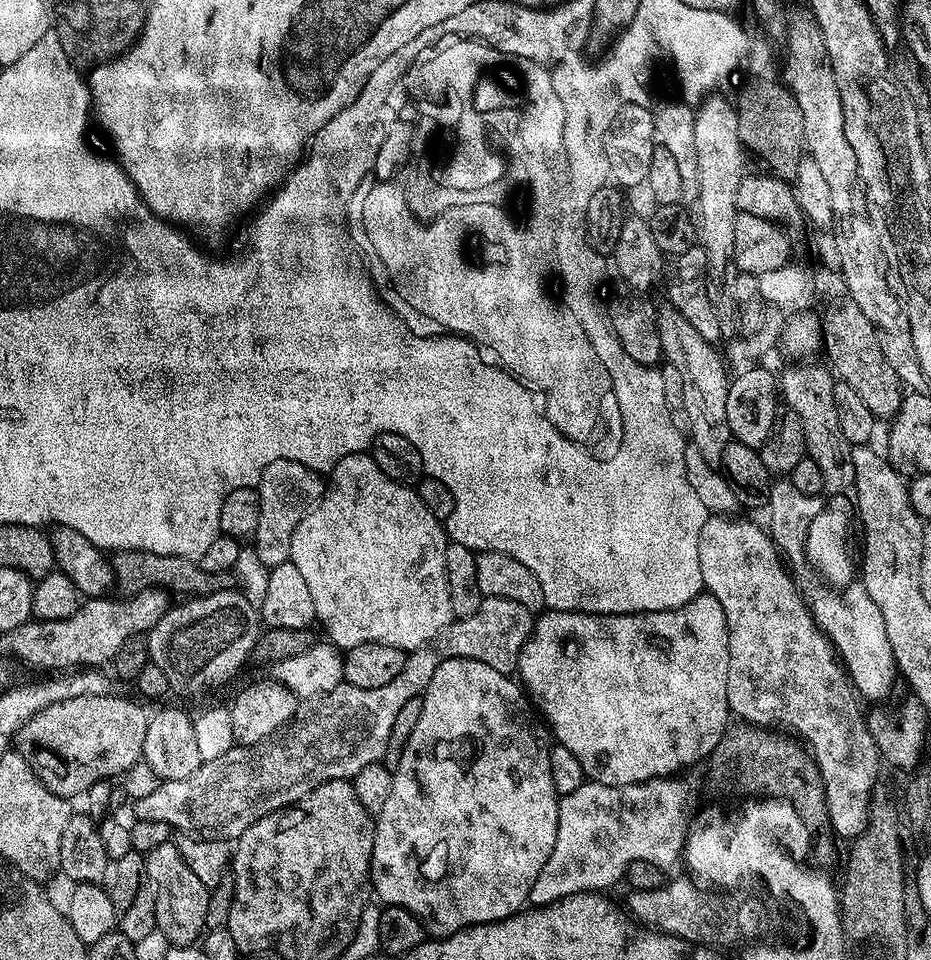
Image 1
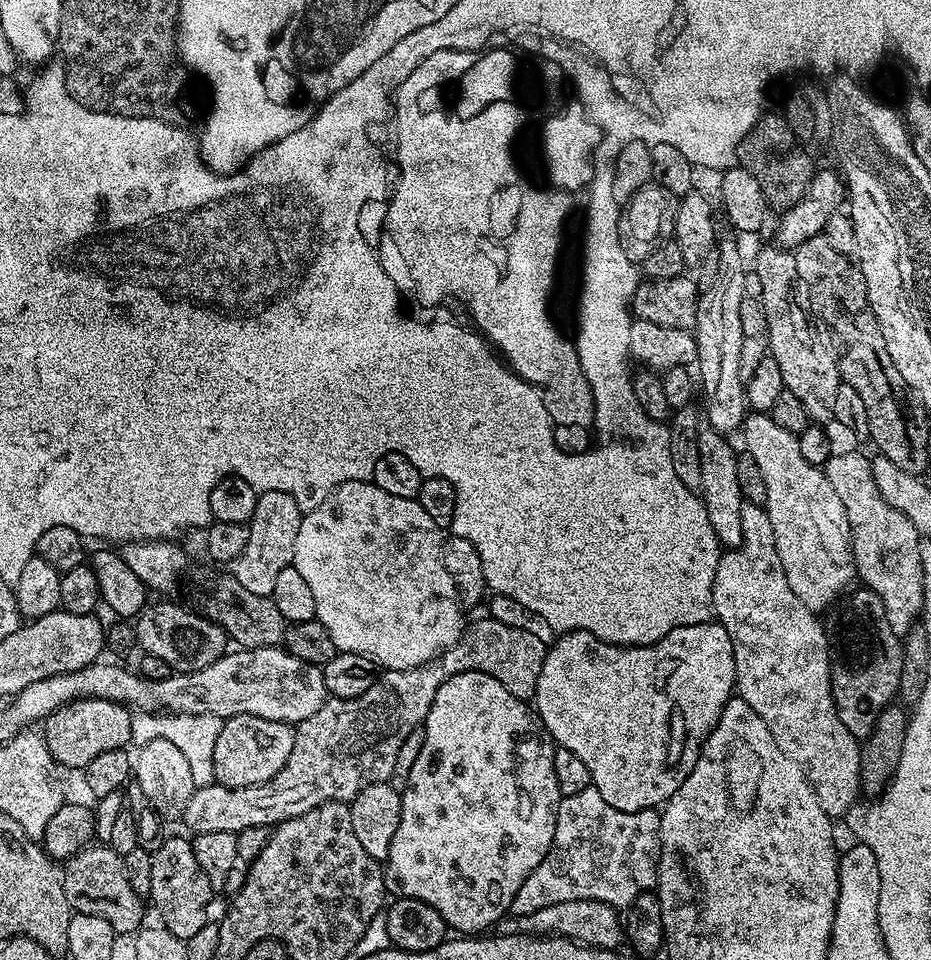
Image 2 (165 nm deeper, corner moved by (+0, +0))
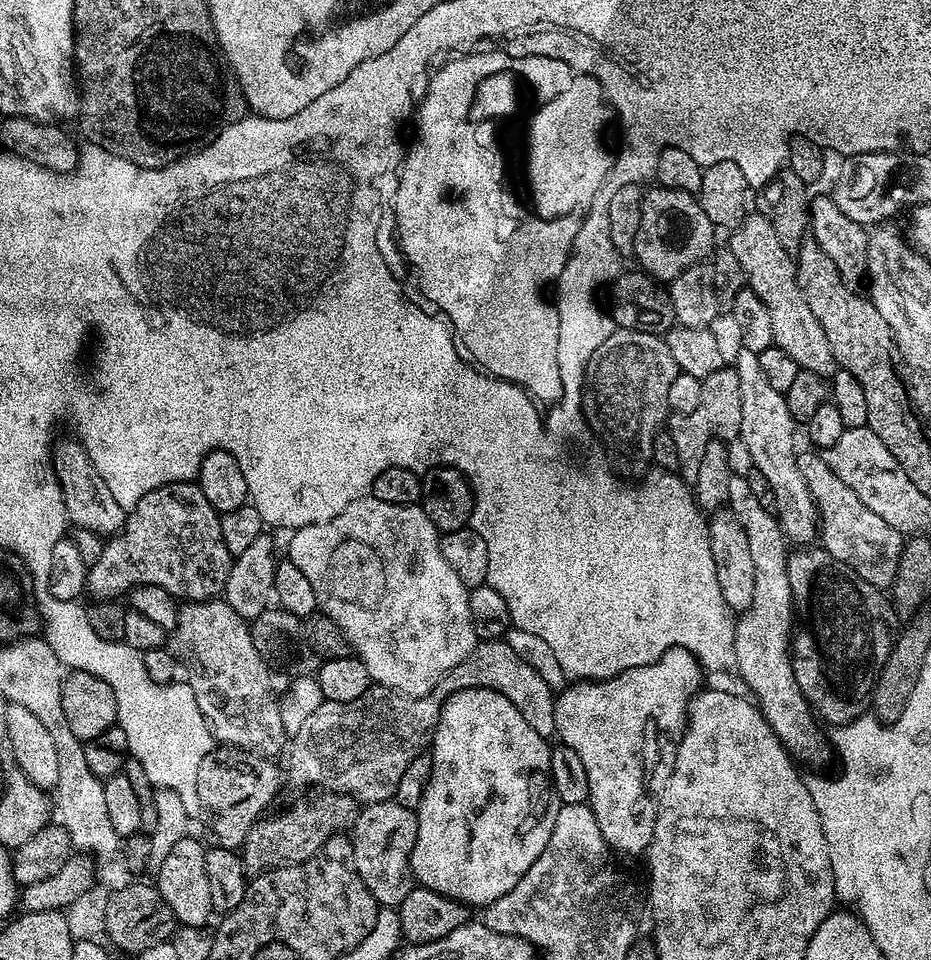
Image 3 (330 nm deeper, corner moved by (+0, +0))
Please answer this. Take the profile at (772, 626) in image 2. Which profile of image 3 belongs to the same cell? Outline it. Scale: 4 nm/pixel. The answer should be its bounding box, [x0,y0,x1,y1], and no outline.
[727,475,830,762]

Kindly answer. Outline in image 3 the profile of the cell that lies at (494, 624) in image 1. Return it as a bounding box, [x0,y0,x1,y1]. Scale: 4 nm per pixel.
[288,639,556,804]

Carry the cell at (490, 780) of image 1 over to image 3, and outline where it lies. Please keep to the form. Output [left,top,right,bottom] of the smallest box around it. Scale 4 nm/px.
[412,688,558,910]

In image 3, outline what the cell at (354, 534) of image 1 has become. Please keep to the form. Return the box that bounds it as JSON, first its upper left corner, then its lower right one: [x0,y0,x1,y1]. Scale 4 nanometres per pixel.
[287,494,478,696]

